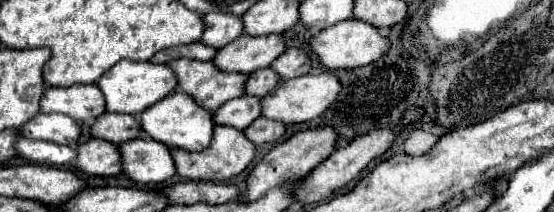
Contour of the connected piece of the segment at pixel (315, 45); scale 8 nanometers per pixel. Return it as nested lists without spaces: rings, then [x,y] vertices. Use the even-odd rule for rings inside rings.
[[[350,18],[344,22],[338,22],[326,30],[322,30],[320,34],[316,34],[312,40],[312,52],[320,58],[320,62],[328,68],[328,70],[338,70],[338,68],[358,68],[358,66],[366,66],[374,60],[378,60],[388,48],[390,48],[390,40],[388,36],[382,36],[378,32],[376,26],[362,22],[358,18]]]

